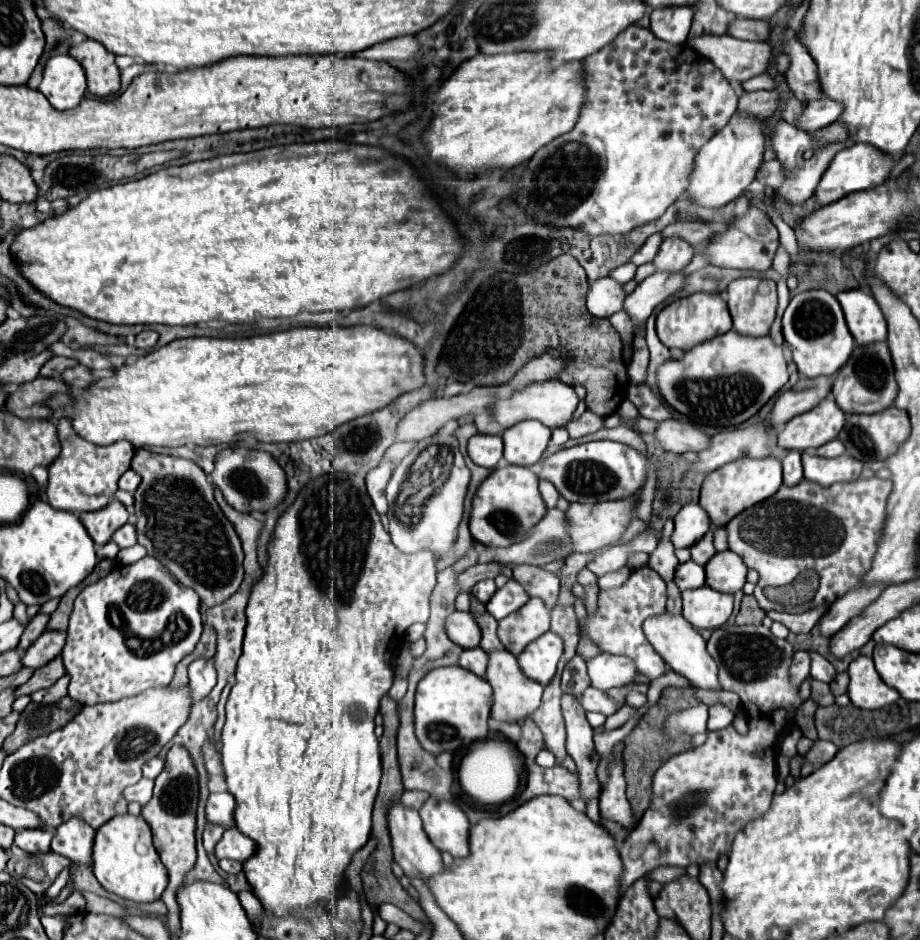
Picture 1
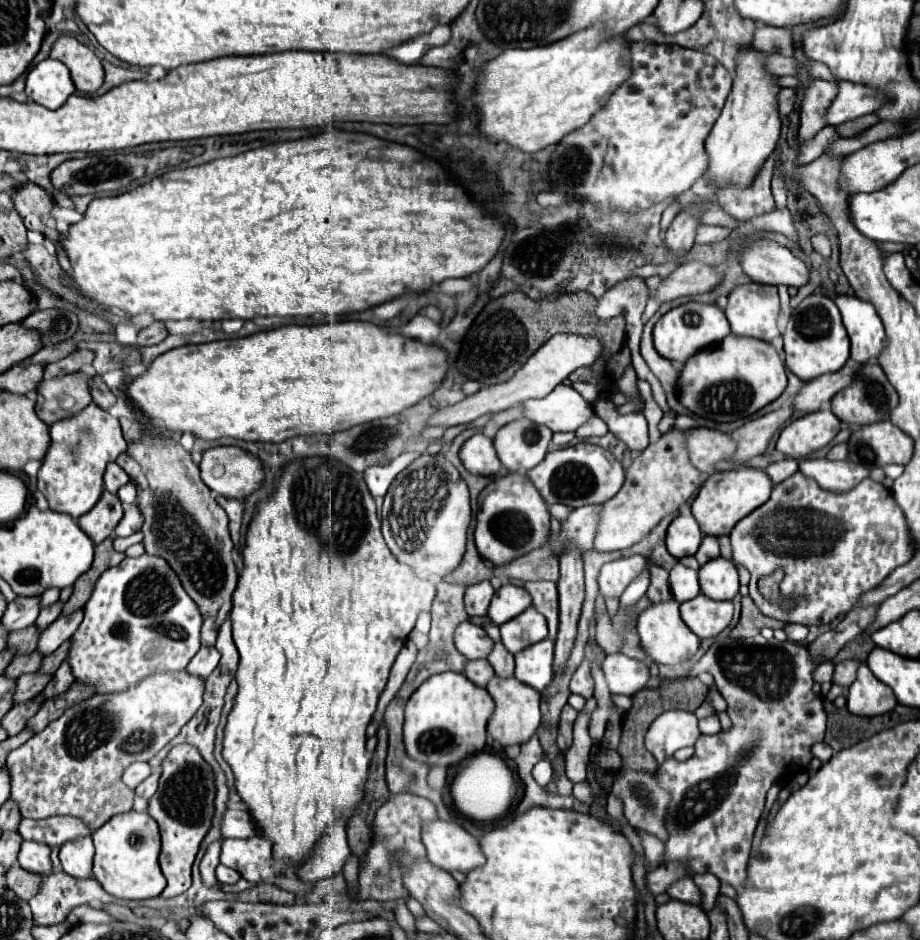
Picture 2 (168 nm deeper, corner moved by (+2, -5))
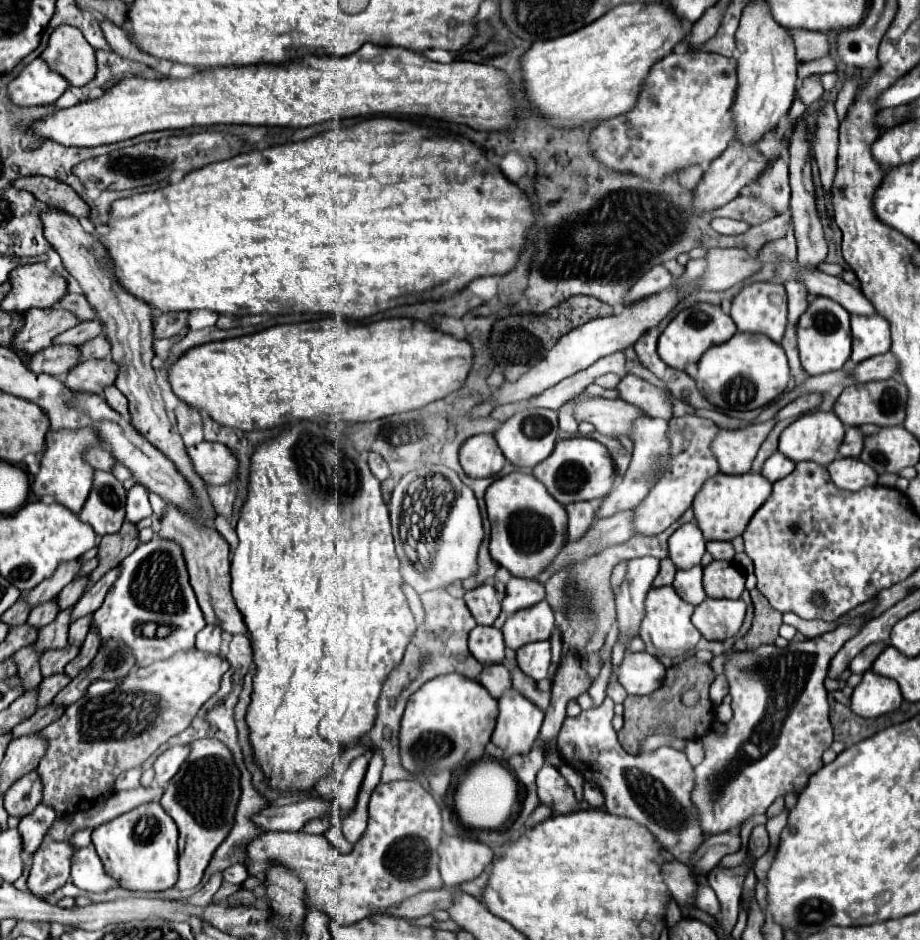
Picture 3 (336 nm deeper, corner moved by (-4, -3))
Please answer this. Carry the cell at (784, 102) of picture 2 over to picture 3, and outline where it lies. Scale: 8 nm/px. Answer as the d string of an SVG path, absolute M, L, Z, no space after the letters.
M816 75L804 79L804 81L800 83L800 87L796 89L796 97L798 97L804 105L810 105L810 103L814 103L816 99L820 99L822 93L824 93L824 89L822 89L822 83L820 83L820 79L818 79Z

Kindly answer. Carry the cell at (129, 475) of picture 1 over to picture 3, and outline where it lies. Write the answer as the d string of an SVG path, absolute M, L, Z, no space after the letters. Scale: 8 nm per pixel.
M94 447L94 449L90 449L86 457L88 457L88 461L94 465L94 469L108 471L108 473L112 473L114 465L118 463L118 461L112 457L112 453L108 453L108 451L100 449L100 447Z

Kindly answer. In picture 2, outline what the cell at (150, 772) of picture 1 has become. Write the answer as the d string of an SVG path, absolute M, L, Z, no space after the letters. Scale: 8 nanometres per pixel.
M134 763L134 765L130 765L130 767L124 771L122 781L124 781L130 789L136 789L138 783L142 783L148 775L150 775L150 765L148 765L148 763Z

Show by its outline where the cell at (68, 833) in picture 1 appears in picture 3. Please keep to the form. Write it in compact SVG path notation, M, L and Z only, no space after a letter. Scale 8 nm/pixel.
M86 845L74 851L72 855L72 883L84 891L100 893L110 887L116 887L116 881L106 875L94 845Z

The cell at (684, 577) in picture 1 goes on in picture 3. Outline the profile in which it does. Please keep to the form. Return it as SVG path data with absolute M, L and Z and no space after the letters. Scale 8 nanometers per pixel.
M694 565L692 569L678 569L674 579L674 589L688 603L692 605L702 603L706 599L706 593L702 587L702 567Z

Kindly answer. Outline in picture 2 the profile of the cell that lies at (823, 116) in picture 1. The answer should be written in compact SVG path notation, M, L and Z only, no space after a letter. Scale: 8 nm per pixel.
M842 81L838 97L834 99L834 103L826 113L826 121L828 125L842 125L862 115L874 113L878 105L882 105L882 97L878 97L874 89L866 89L866 85Z

